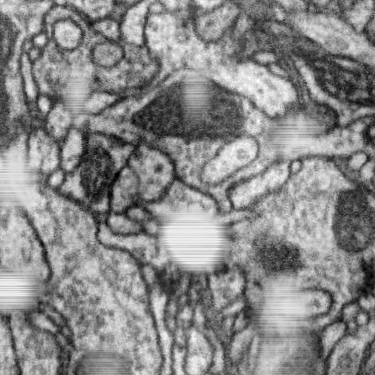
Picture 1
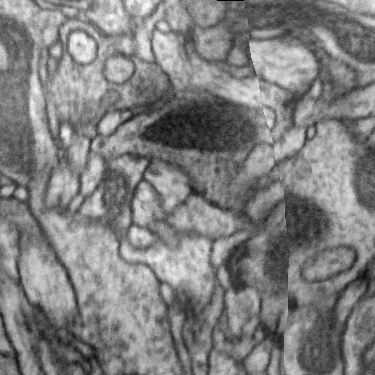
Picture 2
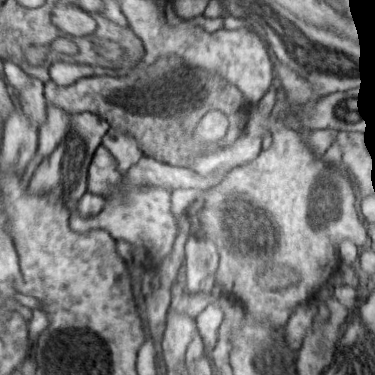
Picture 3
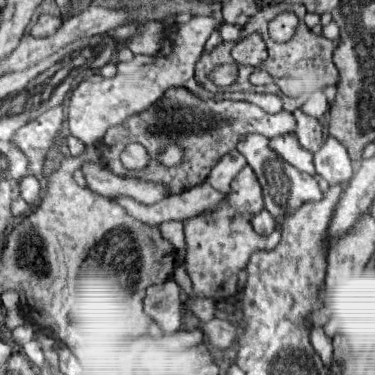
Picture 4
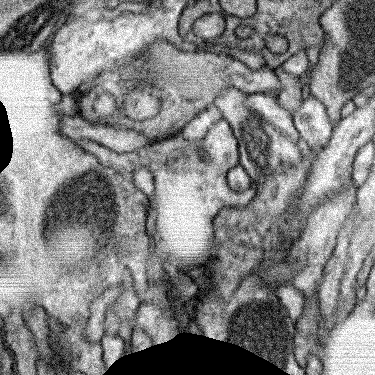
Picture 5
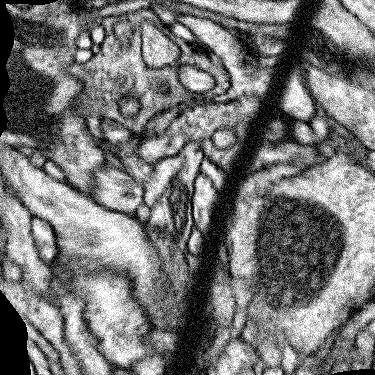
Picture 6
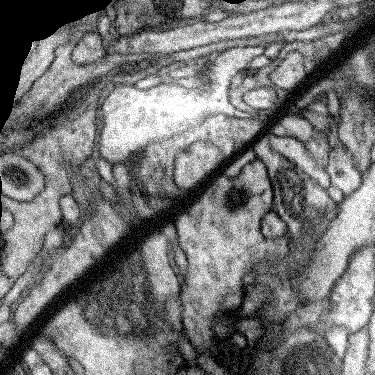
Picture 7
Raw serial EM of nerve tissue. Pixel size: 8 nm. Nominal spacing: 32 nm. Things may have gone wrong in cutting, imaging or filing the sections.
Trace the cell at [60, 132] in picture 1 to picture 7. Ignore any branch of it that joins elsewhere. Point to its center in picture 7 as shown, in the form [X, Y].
[319, 151]

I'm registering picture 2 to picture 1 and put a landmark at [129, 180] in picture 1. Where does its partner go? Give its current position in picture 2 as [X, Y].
[147, 192]

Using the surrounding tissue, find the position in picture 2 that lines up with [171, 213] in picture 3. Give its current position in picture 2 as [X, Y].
[212, 264]

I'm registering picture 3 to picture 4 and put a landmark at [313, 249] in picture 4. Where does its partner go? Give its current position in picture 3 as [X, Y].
[33, 249]

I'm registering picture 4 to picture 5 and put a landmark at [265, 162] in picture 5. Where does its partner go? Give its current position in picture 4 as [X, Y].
[288, 206]

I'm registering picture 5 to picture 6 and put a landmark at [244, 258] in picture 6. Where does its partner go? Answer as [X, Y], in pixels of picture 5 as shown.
[130, 219]

